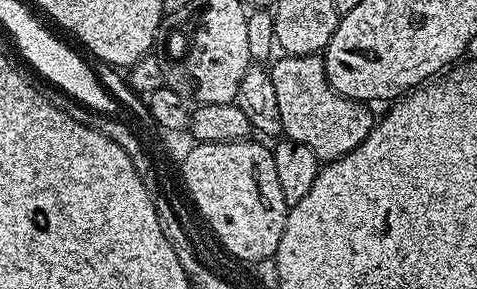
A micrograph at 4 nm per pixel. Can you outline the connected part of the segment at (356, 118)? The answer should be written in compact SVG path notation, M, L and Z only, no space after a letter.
M282 54L279 57L278 61L275 59L269 65L268 71L273 89L276 90L285 139L308 146L308 150L312 150L312 154L316 154L322 162L339 160L344 154L363 144L376 123L376 116L370 113L371 105L341 96L328 82L326 62L321 55Z

